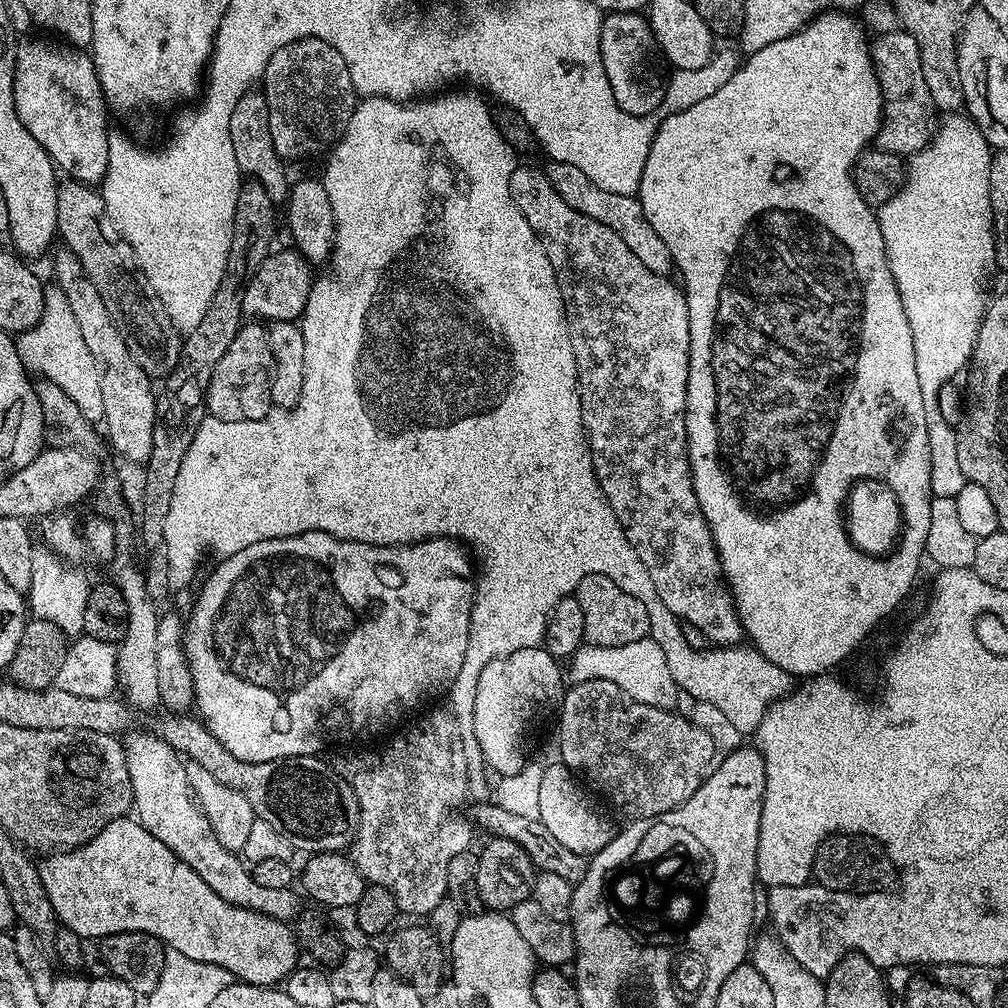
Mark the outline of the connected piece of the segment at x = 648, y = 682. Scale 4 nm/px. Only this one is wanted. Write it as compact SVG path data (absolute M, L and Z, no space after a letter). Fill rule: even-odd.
M644 640L626 642L626 646L594 646L585 643L577 652L572 653L567 661L566 676L572 684L581 684L587 680L614 682L618 690L638 702L646 702L646 706L669 710L677 707L678 689L670 675L670 666L666 666L666 658L662 658L658 649L649 646Z

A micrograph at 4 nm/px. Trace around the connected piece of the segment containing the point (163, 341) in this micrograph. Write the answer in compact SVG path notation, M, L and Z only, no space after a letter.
M66 183L58 187L56 230L59 239L74 253L78 262L82 262L82 270L90 282L94 282L94 290L102 294L102 302L106 302L106 310L114 326L118 326L118 334L122 334L122 342L126 342L126 350L130 350L134 362L138 362L138 366L142 366L142 370L146 370L150 377L167 378L180 361L182 334L174 326L170 314L166 314L162 302L152 293L152 287L141 272L140 265L126 254L115 239L112 241L104 237L103 195L87 184Z

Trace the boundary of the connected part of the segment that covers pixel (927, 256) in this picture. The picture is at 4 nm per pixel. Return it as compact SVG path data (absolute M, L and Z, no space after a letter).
M948 114L939 121L938 127L932 134L932 141L923 148L920 152L916 153L915 156L911 157L906 164L906 175L904 177L904 184L898 190L898 194L894 194L894 198L890 198L890 202L886 202L878 210L878 215L880 217L880 229L882 230L882 242L886 246L886 258L888 259L888 265L890 266L890 274L894 278L894 282L898 286L898 294L902 298L902 306L906 310L906 322L910 322L910 334L914 334L914 367L918 374L918 386L922 386L922 402L926 406L926 430L928 431L928 437L930 438L930 490L935 498L950 498L955 500L956 495L962 490L965 478L962 474L962 466L958 466L958 446L956 445L956 428L953 427L949 421L943 419L940 414L940 391L942 390L944 384L951 383L957 378L956 375L963 373L965 369L969 367L972 358L972 348L976 345L976 332L980 328L980 320L984 316L984 310L986 307L986 295L984 296L984 291L988 288L988 275L994 272L996 268L996 251L994 250L994 242L996 241L996 235L994 234L994 214L992 213L992 207L990 206L990 166L992 165L992 158L994 152L990 145L986 142L986 138L980 132L980 128L972 121L967 115L964 114Z

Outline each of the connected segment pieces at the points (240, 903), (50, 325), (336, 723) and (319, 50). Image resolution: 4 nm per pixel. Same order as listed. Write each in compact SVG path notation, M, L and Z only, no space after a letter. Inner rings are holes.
M129 731L122 743L126 752L126 766L130 770L134 816L140 825L150 830L150 834L154 834L162 846L174 850L176 857L186 862L186 866L190 866L190 870L194 870L194 874L198 874L198 878L202 878L202 882L206 882L206 886L210 886L218 898L239 908L266 914L275 920L295 921L302 908L301 897L296 897L292 888L270 890L254 882L245 861L237 853L226 850L222 842L218 842L210 822L196 802L180 753L155 731Z
M45 287L42 318L38 318L38 322L30 330L19 333L15 342L25 369L58 386L58 390L66 393L70 402L77 404L89 422L103 421L98 358L90 354L90 350L86 350L86 342L82 339L82 330L78 328L78 321L74 318L74 310L70 310L70 302L66 302L66 294L62 294L60 287Z
M307 532L266 542L254 542L254 546L246 546L246 550L238 550L238 554L225 556L217 564L220 565L205 578L192 613L186 616L184 648L190 673L193 674L195 711L210 734L214 734L214 738L218 738L218 742L222 742L222 746L226 746L226 750L234 754L234 758L242 758L246 762L270 762L291 756L315 756L323 753L323 748L331 740L341 740L348 744L351 740L372 740L383 732L391 733L413 714L431 705L435 696L443 697L451 688L454 678L458 678L458 670L462 670L470 634L470 614L474 607L476 581L473 557L459 540L423 540L417 544L401 544L399 548L395 548L363 544L355 539L334 538L325 532Z
M309 36L305 40L290 42L276 51L264 71L263 84L262 95L268 111L270 142L274 144L274 150L280 155L280 159L285 162L304 160L319 152L327 153L348 129L358 103L358 93L354 90L354 82L350 78L350 70L346 70L342 54L338 54L334 46Z

